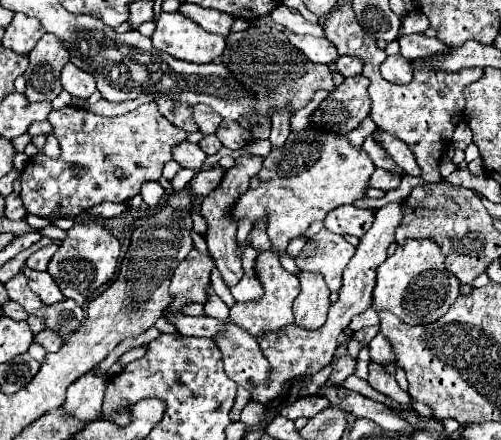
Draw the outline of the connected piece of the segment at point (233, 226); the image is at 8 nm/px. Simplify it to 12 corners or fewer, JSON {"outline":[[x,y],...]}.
{"outline":[[261,157],[237,167],[201,203],[207,247],[227,287],[243,277],[231,207],[259,173]]}

